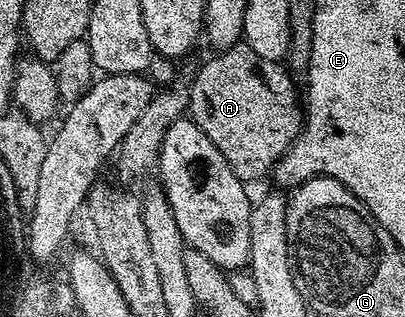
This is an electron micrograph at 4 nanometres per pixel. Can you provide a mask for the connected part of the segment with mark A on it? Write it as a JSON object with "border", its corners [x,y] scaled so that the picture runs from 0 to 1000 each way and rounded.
{"border":[[[605,142],[560,148],[528,167],[528,177],[479,237],[479,262],[467,265],[469,334],[467,372],[543,470],[553,508],[583,546],[600,577],[625,580],[625,565],[647,565],[669,549],[689,495],[726,454],[736,423],[746,416],[751,338],[741,322],[741,287],[726,278],[728,240],[694,196],[642,180],[642,167],[622,167]]]}

